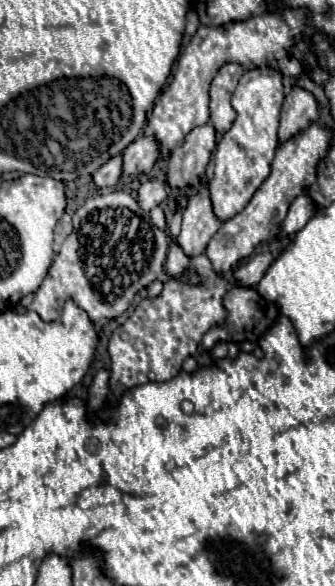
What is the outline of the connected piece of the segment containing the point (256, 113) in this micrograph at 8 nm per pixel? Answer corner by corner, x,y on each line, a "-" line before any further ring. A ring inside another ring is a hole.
246,70
232,94
232,108
236,110
236,120
228,132
218,142
214,156
214,176
208,182
208,192
212,200
214,214
220,222
236,216
258,190
258,186
270,174
270,162
278,146
278,120
284,100
282,74
272,70

